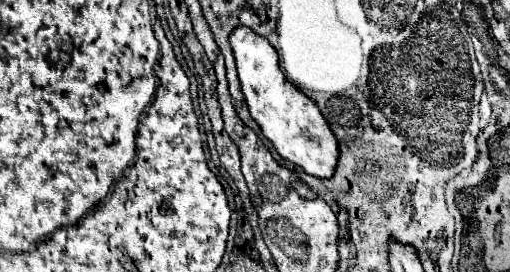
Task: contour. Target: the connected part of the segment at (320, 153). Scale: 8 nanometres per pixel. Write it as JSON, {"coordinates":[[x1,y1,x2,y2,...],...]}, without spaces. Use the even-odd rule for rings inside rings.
{"coordinates":[[237,26,229,36,229,44,237,62,237,74,241,80,241,90,245,94,245,102,263,136,285,160,303,168,311,176,329,178,335,172,339,150,337,140,323,120,317,104,283,76,277,52,269,44,269,40,255,34,247,26]]}

